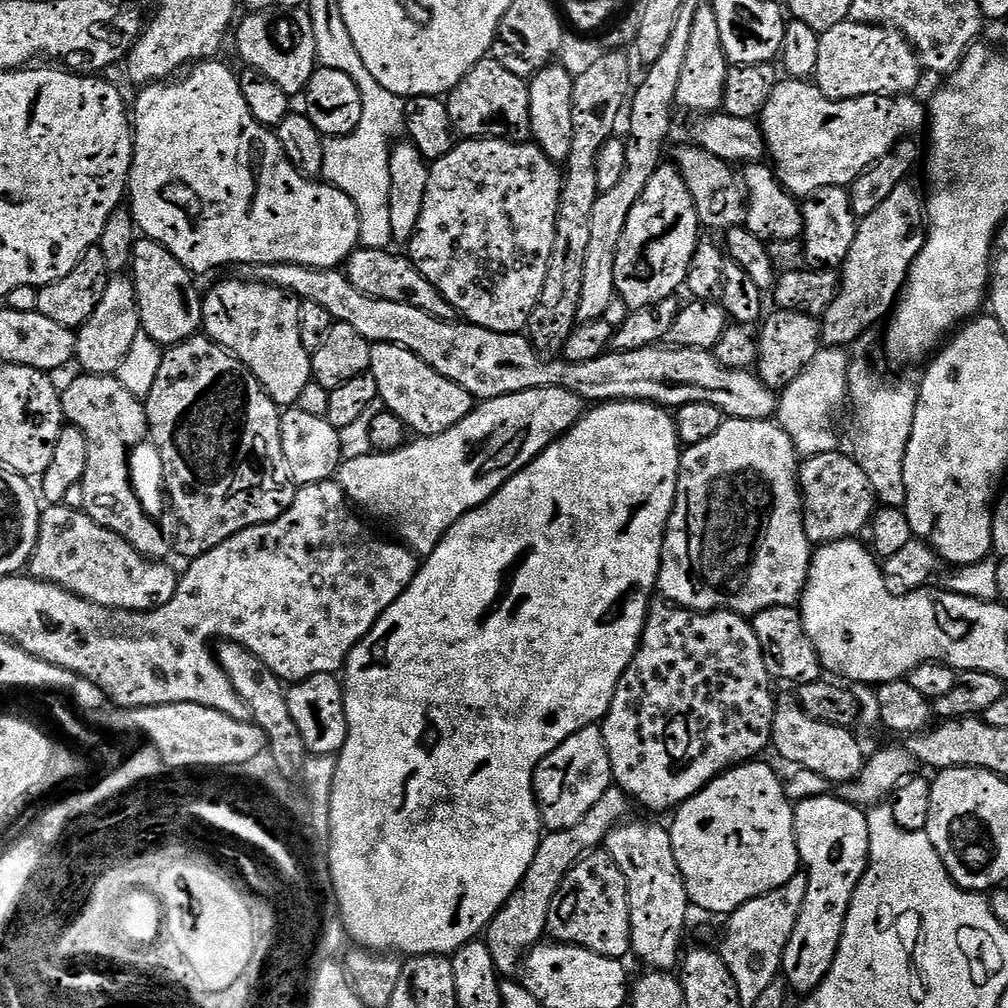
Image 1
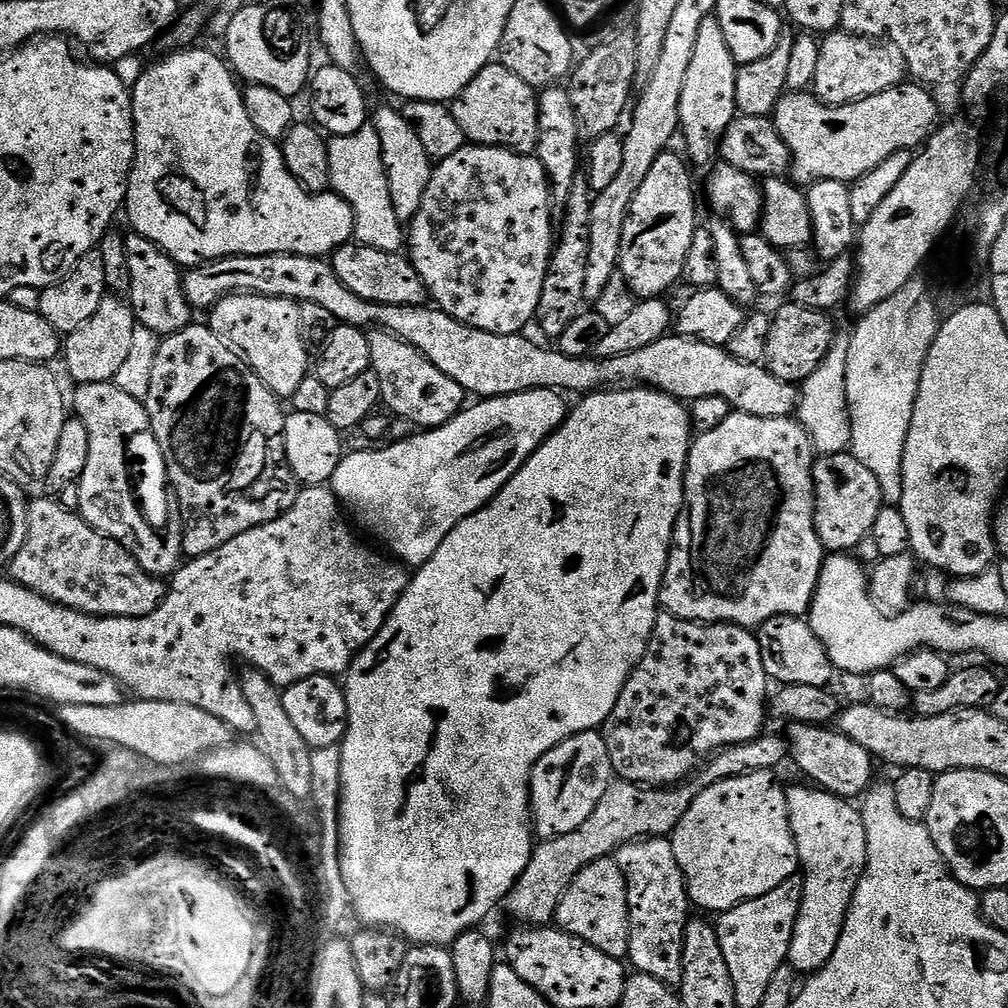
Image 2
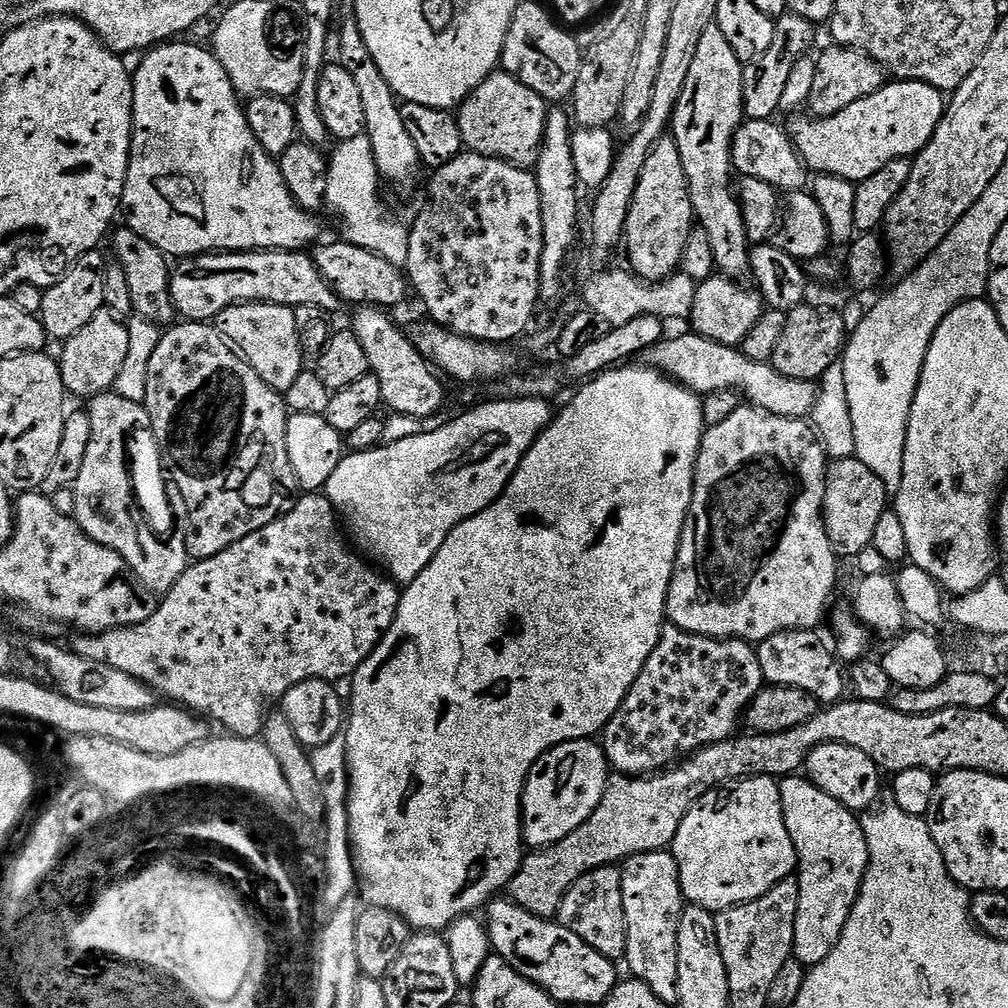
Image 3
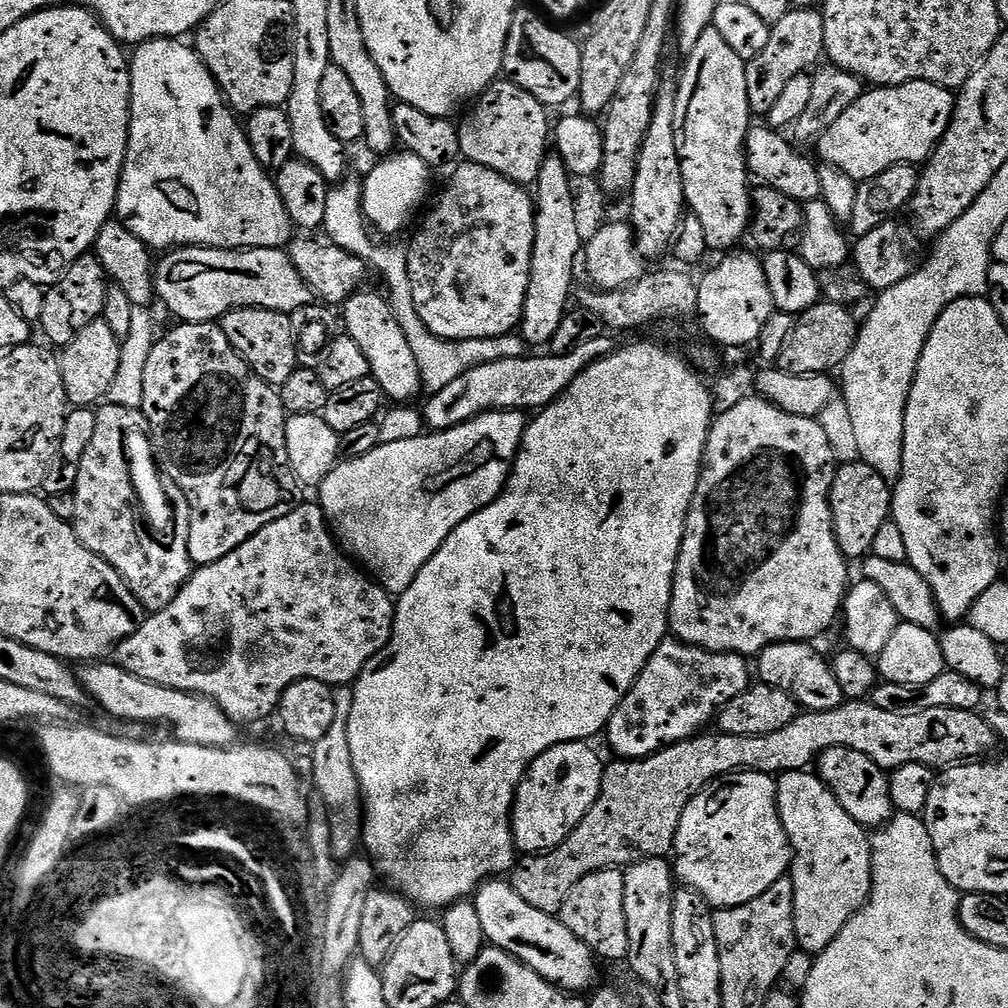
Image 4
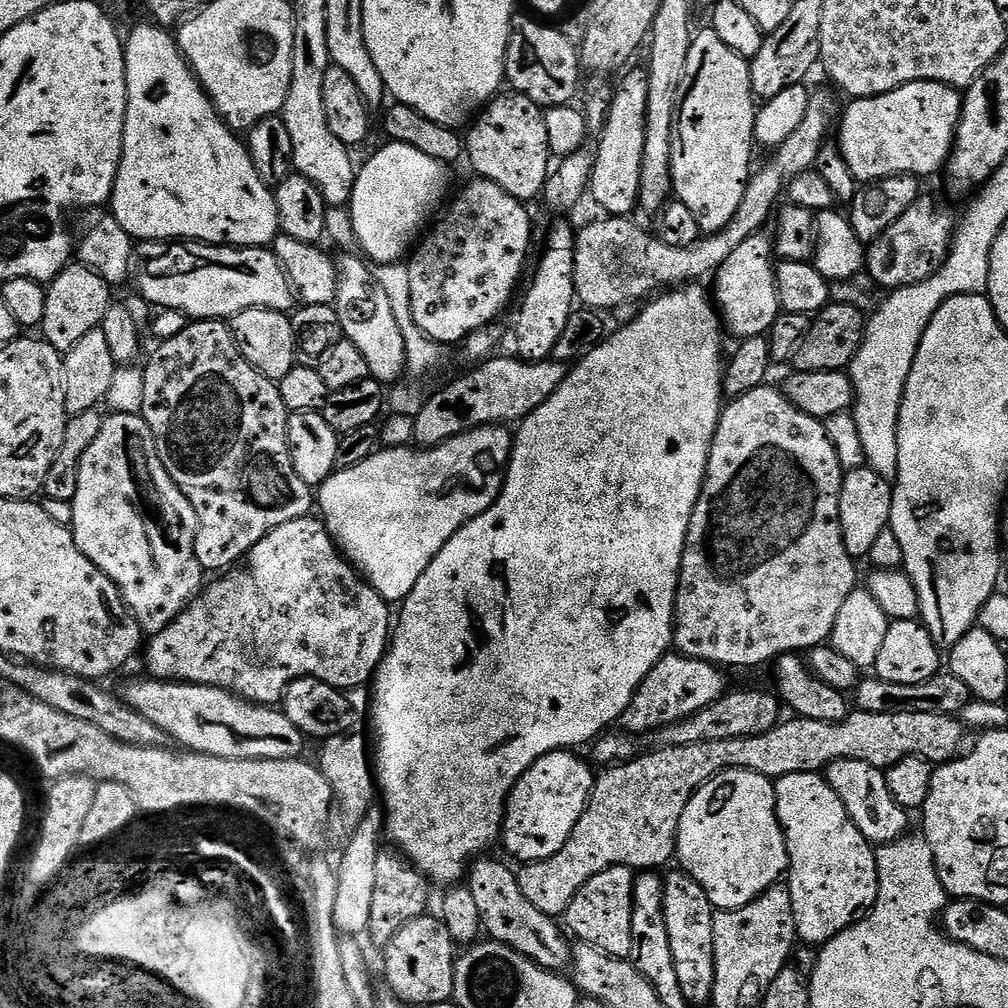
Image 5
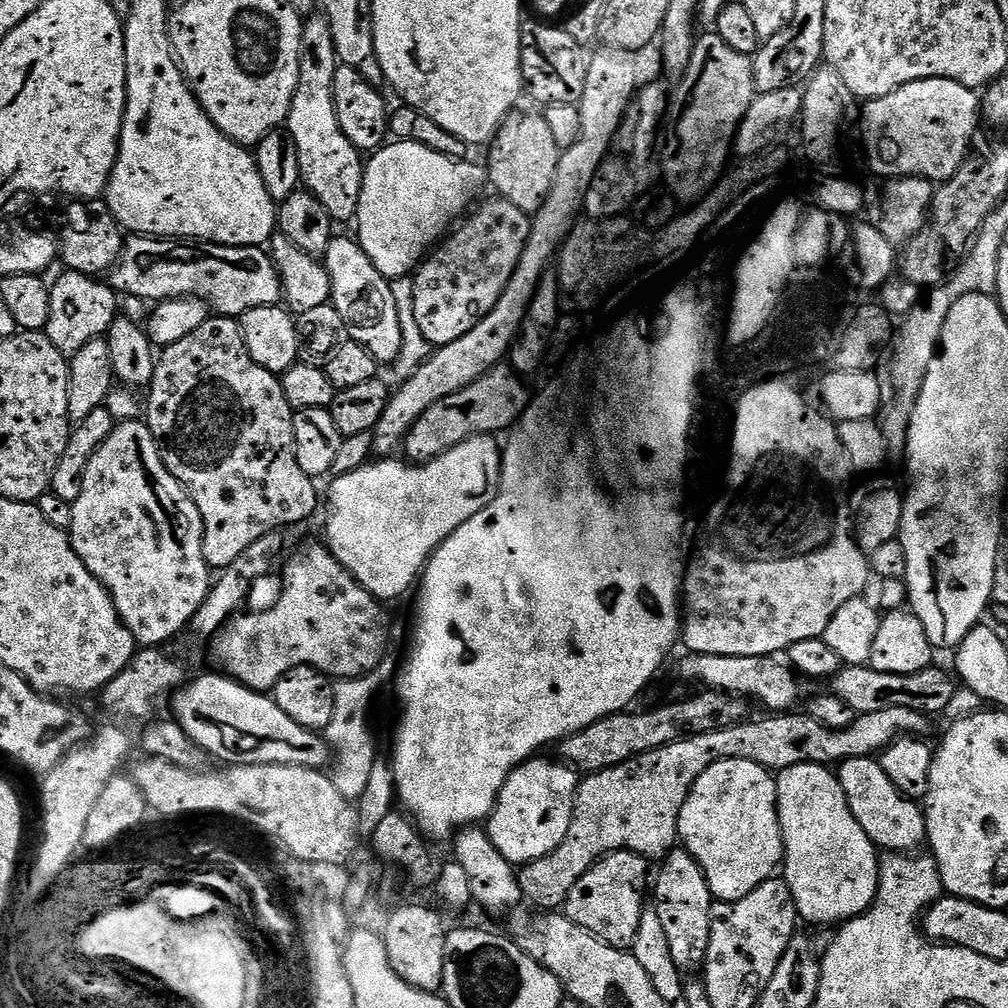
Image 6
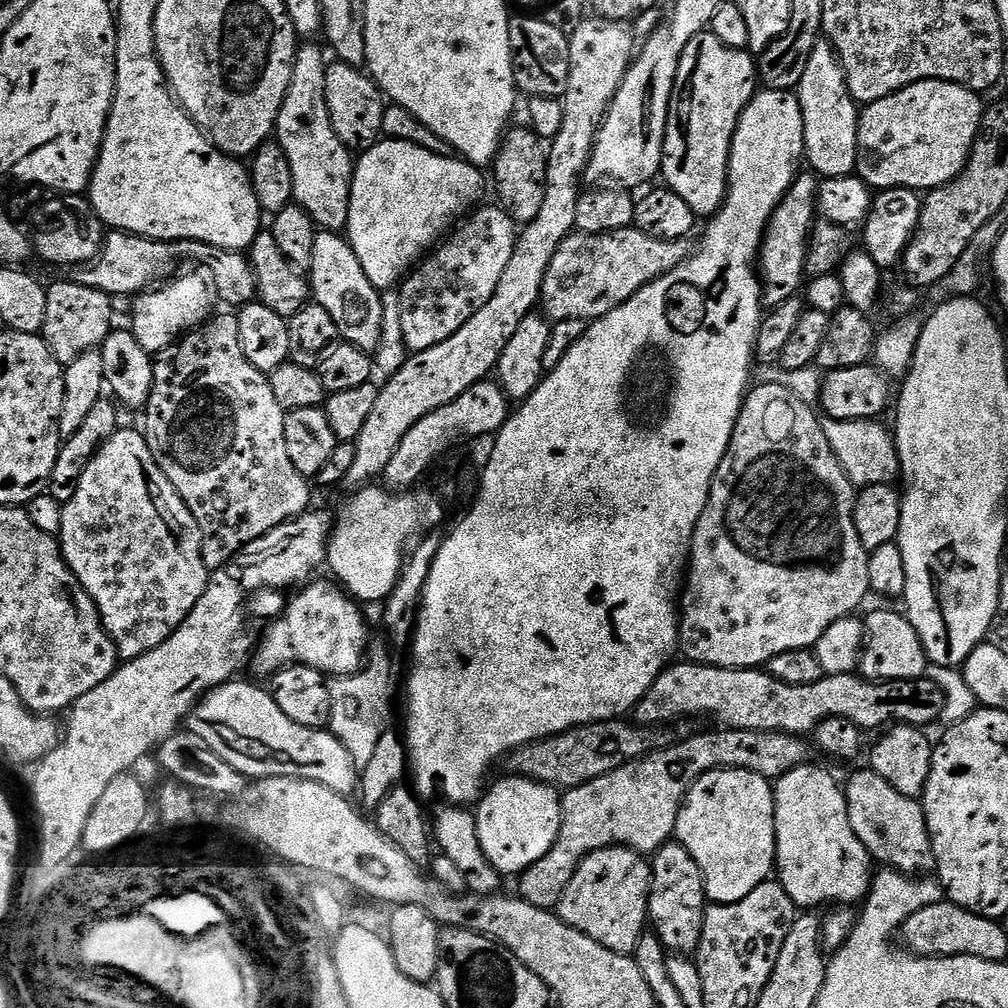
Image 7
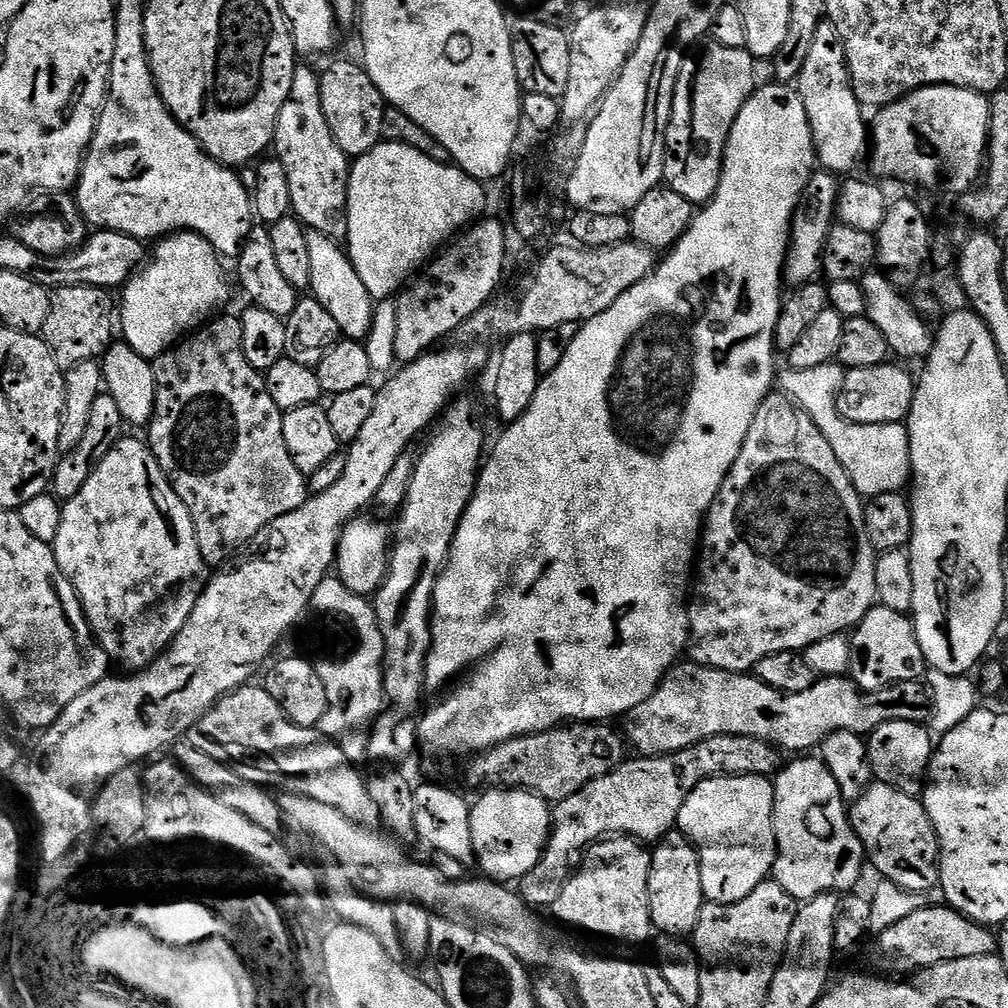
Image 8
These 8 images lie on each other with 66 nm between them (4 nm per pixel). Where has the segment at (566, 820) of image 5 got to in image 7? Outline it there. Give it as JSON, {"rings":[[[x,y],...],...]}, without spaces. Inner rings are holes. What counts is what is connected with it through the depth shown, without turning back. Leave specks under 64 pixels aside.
{"rings":[[[508,774],[505,777],[481,795],[474,815],[482,854],[486,854],[490,866],[497,872],[515,877],[534,866],[534,862],[541,860],[554,846],[562,826],[562,796],[550,784],[527,780],[525,776]]]}

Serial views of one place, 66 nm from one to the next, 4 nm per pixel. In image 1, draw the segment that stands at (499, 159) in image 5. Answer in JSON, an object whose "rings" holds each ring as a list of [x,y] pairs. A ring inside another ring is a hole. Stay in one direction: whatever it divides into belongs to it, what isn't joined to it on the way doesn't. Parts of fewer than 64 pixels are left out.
{"rings":[[[479,60],[470,74],[466,74],[466,78],[462,78],[462,82],[447,93],[446,103],[450,110],[450,122],[461,137],[503,138],[517,142],[529,139],[532,127],[528,80],[518,74],[510,74],[510,70],[497,60]]]}

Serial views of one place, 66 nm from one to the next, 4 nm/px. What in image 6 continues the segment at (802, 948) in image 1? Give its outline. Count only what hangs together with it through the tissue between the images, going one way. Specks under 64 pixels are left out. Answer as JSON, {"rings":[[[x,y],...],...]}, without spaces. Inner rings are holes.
{"rings":[[[799,764],[798,766],[790,766],[784,769],[783,772],[776,776],[776,809],[778,810],[780,829],[782,830],[782,838],[784,839],[782,879],[790,886],[790,894],[794,898],[797,917],[799,917],[803,923],[805,920],[808,924],[833,924],[833,926],[839,926],[868,911],[868,909],[876,903],[876,891],[880,885],[881,857],[878,855],[876,845],[870,842],[866,830],[862,830],[862,826],[858,826],[858,822],[854,818],[854,814],[848,805],[846,794],[840,785],[839,775],[827,764]]]}

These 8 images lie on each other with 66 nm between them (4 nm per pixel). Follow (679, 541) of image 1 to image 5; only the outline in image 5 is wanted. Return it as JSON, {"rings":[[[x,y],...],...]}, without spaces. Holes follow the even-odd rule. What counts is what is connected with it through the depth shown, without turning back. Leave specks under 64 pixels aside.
{"rings":[[[765,386],[762,388],[755,388],[750,390],[750,394],[742,394],[735,397],[731,401],[732,404],[723,409],[720,413],[720,421],[716,427],[716,433],[712,439],[712,449],[708,455],[708,469],[704,475],[704,485],[700,491],[698,502],[694,506],[694,514],[690,518],[690,526],[688,527],[688,537],[684,543],[684,553],[682,554],[682,566],[680,567],[680,585],[676,588],[676,619],[674,621],[674,648],[682,656],[689,656],[690,658],[698,658],[705,660],[717,666],[723,666],[725,669],[731,668],[756,668],[759,664],[764,664],[775,661],[781,656],[789,654],[800,654],[809,648],[816,648],[819,644],[825,643],[831,637],[834,630],[834,622],[838,618],[838,610],[842,610],[842,602],[846,602],[846,598],[850,598],[850,594],[855,592],[858,587],[856,581],[856,564],[857,561],[846,550],[846,542],[842,542],[842,526],[838,518],[838,498],[842,494],[842,482],[844,481],[844,474],[846,469],[840,465],[838,454],[834,450],[834,446],[828,437],[827,427],[821,421],[816,420],[810,414],[802,414],[802,410],[798,410],[788,401],[788,397],[784,395],[779,387],[771,388]]]}

